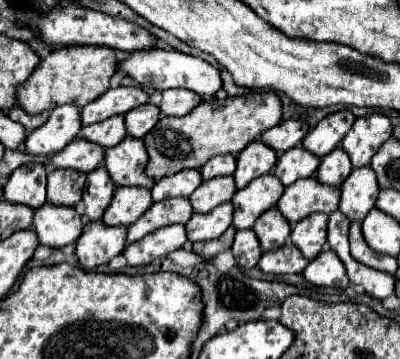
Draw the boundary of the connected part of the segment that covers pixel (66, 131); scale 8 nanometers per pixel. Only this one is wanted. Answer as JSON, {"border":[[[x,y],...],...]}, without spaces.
{"border":[[[74,105],[56,107],[42,129],[34,129],[24,141],[24,151],[28,155],[54,155],[64,149],[82,129],[80,109]]]}

